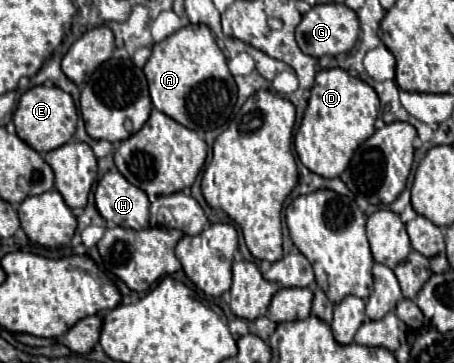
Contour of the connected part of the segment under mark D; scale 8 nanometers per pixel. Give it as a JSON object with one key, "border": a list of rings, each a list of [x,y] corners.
{"border":[[[339,67],[319,71],[311,87],[311,97],[307,101],[303,121],[293,139],[301,163],[317,175],[329,179],[339,177],[347,167],[353,151],[373,135],[377,115],[379,99],[373,87]]]}

